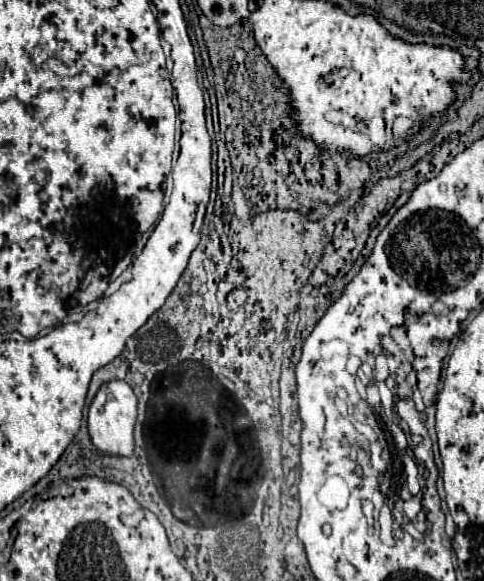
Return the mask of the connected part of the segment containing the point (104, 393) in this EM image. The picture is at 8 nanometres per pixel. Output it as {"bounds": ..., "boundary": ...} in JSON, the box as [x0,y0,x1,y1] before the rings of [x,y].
{"bounds":[87,379,137,457],"boundary":[[[119,379],[101,385],[101,389],[97,391],[95,399],[89,405],[87,425],[89,425],[91,441],[95,443],[95,447],[101,453],[123,455],[123,457],[133,455],[133,449],[135,449],[135,441],[133,441],[135,417],[137,417],[137,397],[135,397],[131,385],[127,385],[125,381],[119,381]]]}

